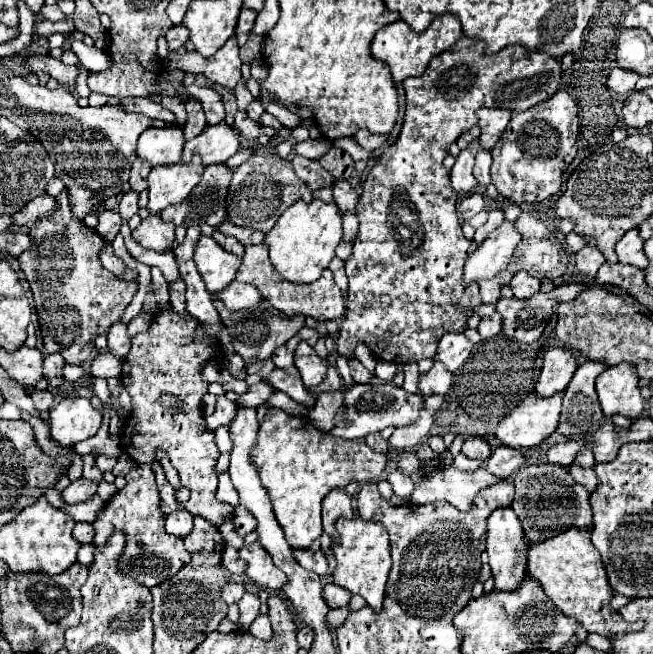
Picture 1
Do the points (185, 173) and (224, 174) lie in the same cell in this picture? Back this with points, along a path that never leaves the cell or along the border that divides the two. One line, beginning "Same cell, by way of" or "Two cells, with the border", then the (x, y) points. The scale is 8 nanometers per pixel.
Two cells, with the border (160, 214), (163, 210), (171, 208), (172, 205), (181, 205), (187, 200), (192, 189), (195, 189), (196, 185), (200, 184), (204, 166)

